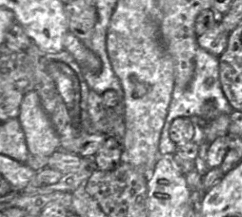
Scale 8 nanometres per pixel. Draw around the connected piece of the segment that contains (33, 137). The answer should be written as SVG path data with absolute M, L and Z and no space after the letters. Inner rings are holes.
M35 90L24 95L17 119L31 155L50 156L60 148L59 136Z

